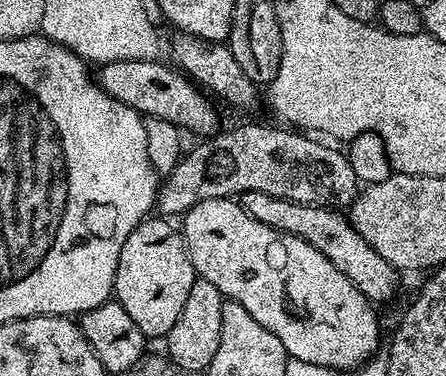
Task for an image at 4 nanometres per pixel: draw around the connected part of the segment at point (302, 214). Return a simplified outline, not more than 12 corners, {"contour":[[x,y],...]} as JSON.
{"contour":[[262,191],[239,203],[258,223],[322,251],[369,301],[398,271],[343,212]]}

